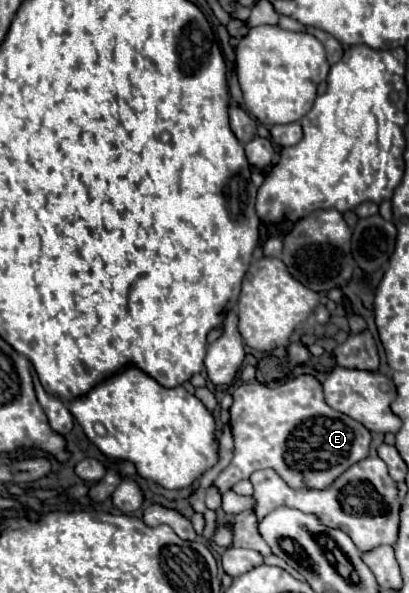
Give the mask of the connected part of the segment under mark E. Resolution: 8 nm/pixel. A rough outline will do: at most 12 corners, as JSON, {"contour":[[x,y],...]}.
{"contour":[[300,375],[232,391],[226,493],[256,469],[326,489],[370,431]]}

